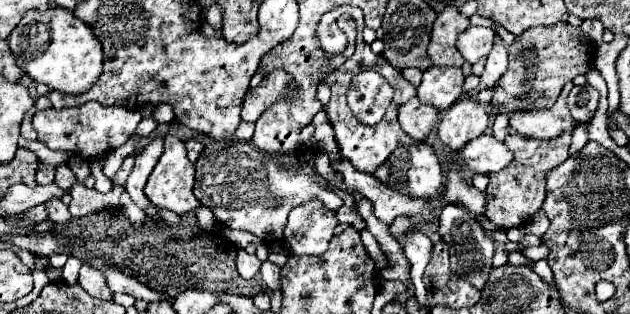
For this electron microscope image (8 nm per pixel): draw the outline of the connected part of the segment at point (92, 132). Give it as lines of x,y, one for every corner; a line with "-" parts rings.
88,102
76,108
64,108
64,110
50,108
50,110
36,112
32,124
34,124
34,130
38,132
38,140
46,144
48,148
64,150
80,158
94,158
122,146
128,140
128,136
136,130
140,120
142,120
140,112
130,112
126,108
112,108
112,106
100,106
96,102

